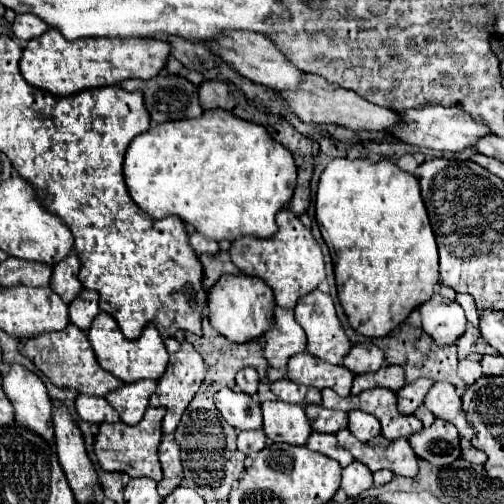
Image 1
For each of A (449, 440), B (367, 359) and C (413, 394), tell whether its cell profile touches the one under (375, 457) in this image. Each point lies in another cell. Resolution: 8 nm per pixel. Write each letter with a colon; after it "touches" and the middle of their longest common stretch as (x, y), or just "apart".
A: touches (412, 449)
B: apart
C: apart

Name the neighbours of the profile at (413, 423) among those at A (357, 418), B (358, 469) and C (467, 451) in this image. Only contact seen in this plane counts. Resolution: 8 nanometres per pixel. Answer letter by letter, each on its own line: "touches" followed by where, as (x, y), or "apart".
A: touches (375, 418)
B: apart
C: apart

